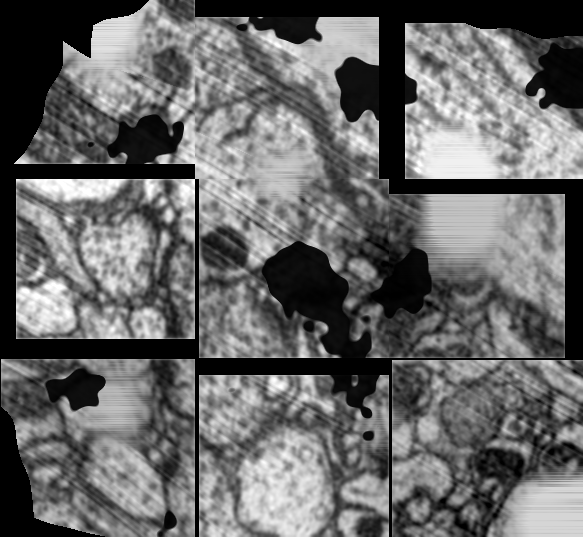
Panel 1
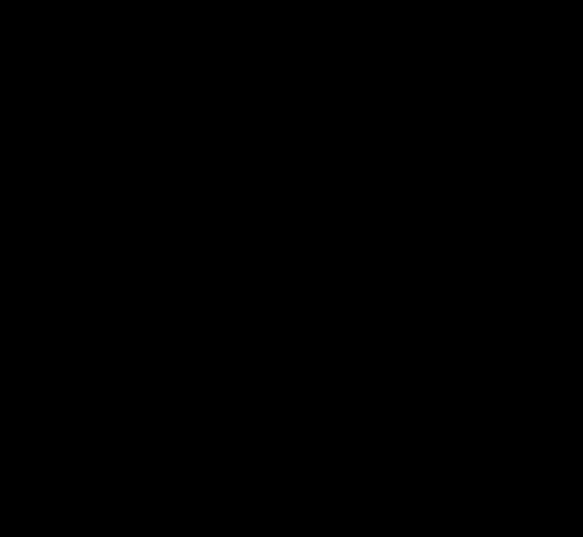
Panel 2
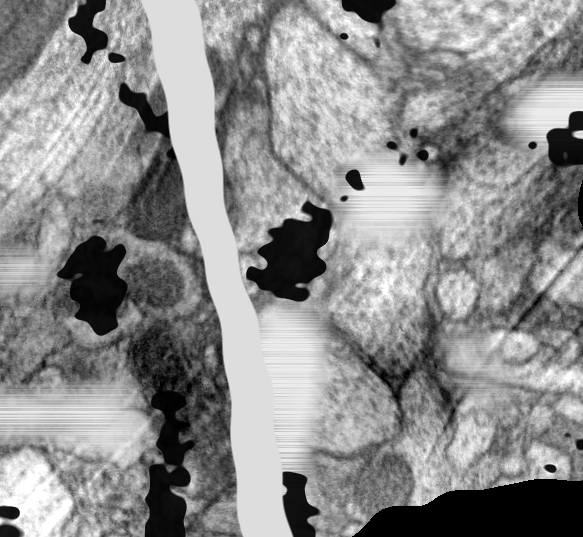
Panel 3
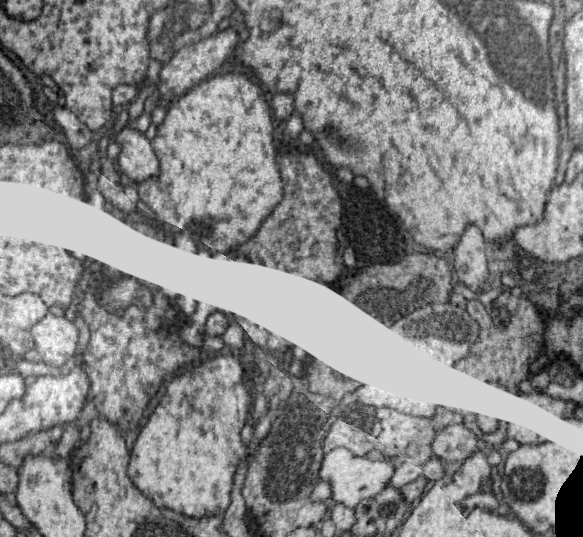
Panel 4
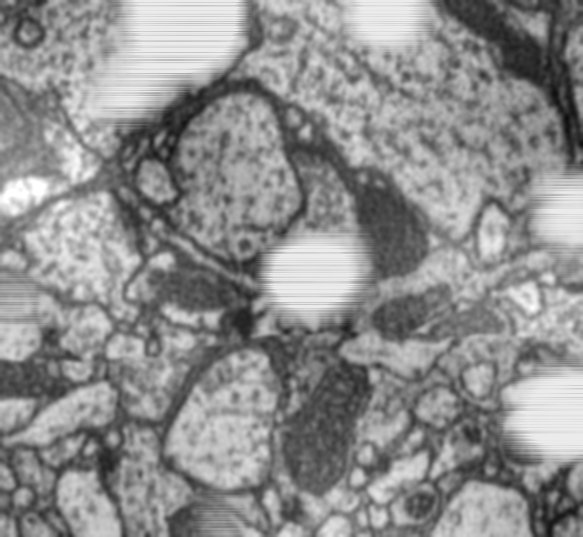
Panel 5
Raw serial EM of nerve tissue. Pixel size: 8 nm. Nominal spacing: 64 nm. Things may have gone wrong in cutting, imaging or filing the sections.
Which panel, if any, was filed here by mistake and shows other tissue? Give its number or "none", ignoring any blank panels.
none

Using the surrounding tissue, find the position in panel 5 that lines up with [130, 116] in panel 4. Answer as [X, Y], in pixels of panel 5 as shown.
[141, 135]

